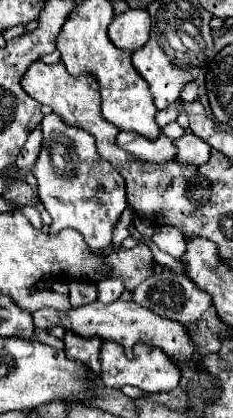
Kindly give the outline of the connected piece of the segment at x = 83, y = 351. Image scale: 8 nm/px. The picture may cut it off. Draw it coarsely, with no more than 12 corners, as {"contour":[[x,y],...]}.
{"contour":[[66,331],[66,357],[100,375],[102,339],[82,339]]}

